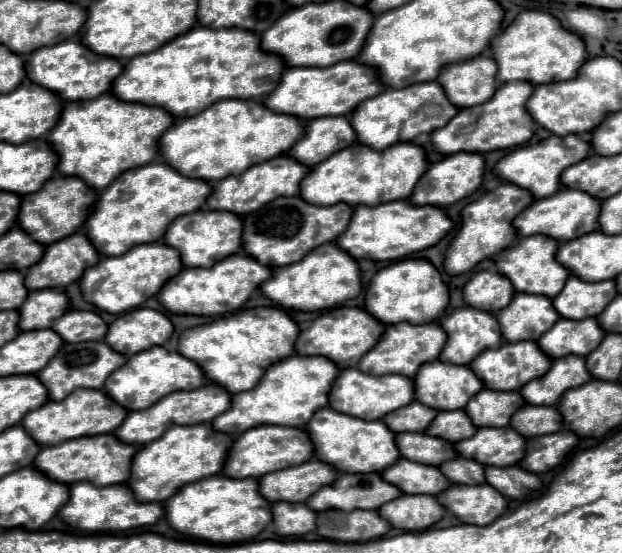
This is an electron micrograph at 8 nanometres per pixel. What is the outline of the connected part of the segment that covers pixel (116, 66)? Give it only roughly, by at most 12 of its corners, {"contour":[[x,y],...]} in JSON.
{"contour":[[80,40],[32,52],[28,78],[62,100],[112,88],[124,62]]}

